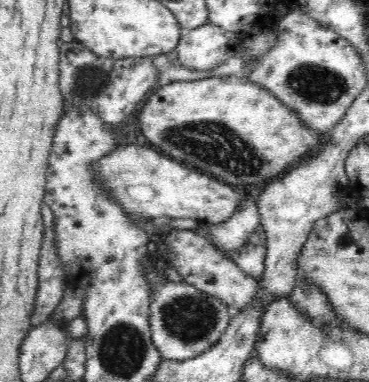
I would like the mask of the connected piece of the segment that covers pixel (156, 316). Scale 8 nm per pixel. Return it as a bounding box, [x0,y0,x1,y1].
[149,281,231,361]

